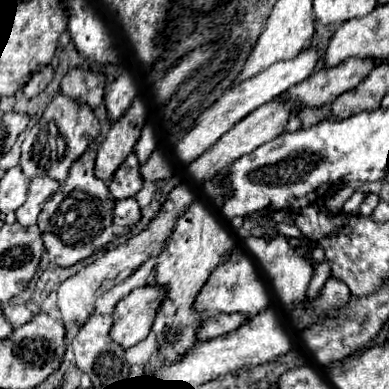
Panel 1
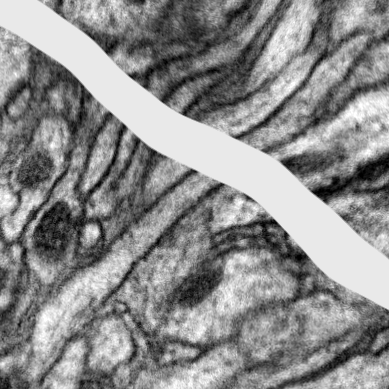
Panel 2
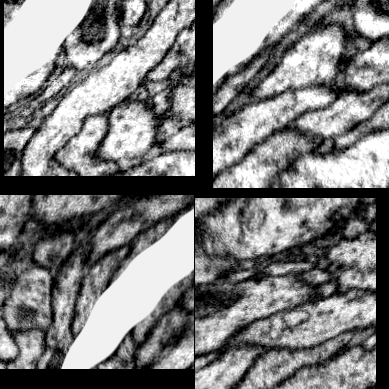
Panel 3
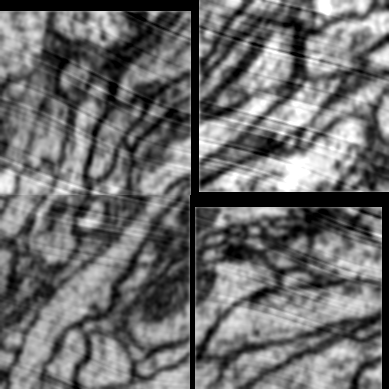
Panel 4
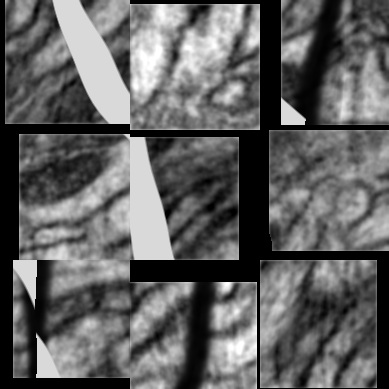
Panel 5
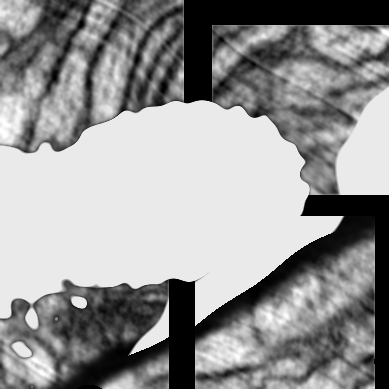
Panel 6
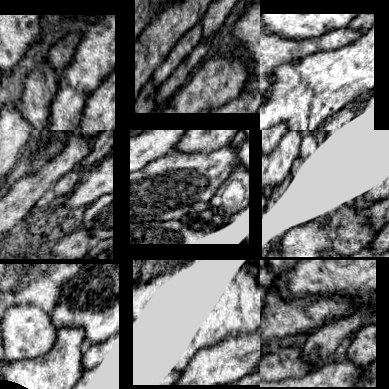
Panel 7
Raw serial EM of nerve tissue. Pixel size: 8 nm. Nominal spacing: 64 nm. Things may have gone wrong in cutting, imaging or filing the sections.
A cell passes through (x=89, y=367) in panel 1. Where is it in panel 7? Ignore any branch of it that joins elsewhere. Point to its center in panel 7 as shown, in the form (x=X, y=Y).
(x=26, y=333)

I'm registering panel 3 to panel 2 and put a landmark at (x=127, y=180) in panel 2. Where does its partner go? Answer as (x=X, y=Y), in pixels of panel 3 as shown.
(x=141, y=362)

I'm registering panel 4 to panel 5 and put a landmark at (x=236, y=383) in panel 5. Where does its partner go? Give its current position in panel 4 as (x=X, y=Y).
(x=382, y=93)

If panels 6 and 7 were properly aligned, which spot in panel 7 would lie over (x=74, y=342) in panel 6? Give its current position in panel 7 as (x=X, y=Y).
(x=77, y=301)

